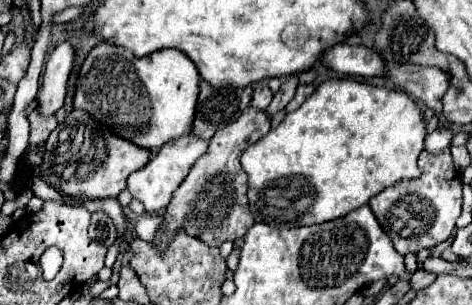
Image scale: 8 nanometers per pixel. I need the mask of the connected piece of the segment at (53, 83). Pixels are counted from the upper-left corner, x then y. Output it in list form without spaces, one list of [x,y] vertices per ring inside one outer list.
[[[71,42],[59,44],[47,58],[45,74],[43,74],[43,90],[39,92],[39,108],[41,114],[55,114],[67,96],[67,82],[73,70],[75,50]]]

